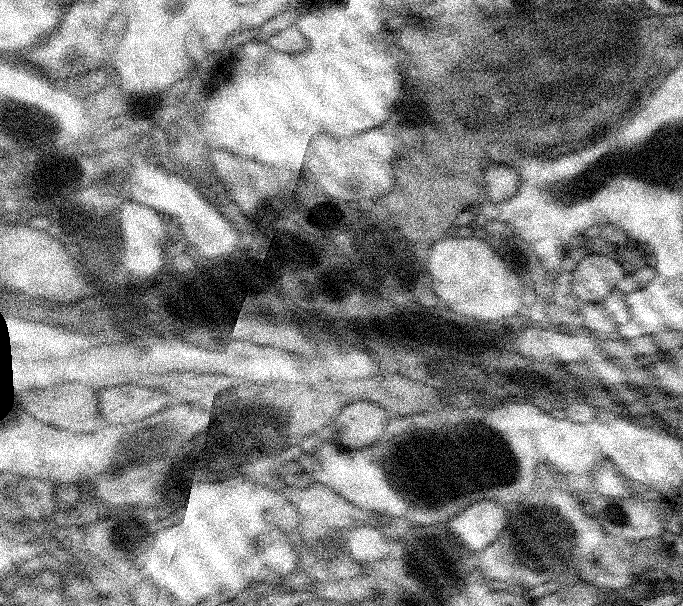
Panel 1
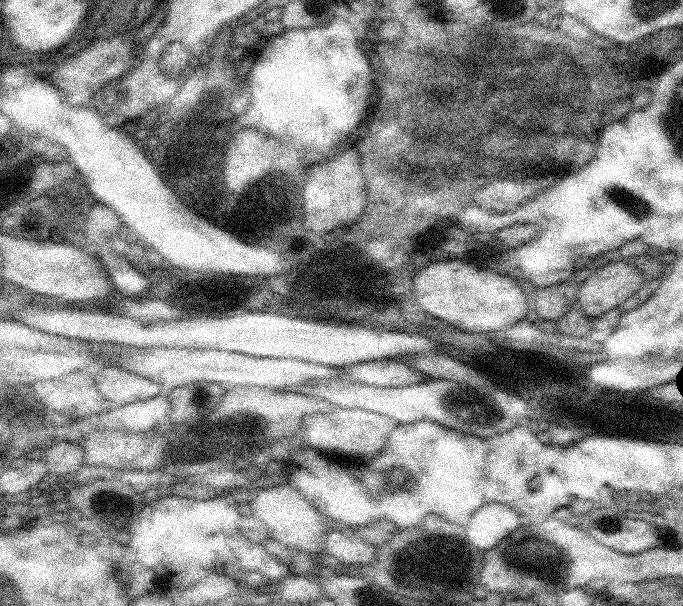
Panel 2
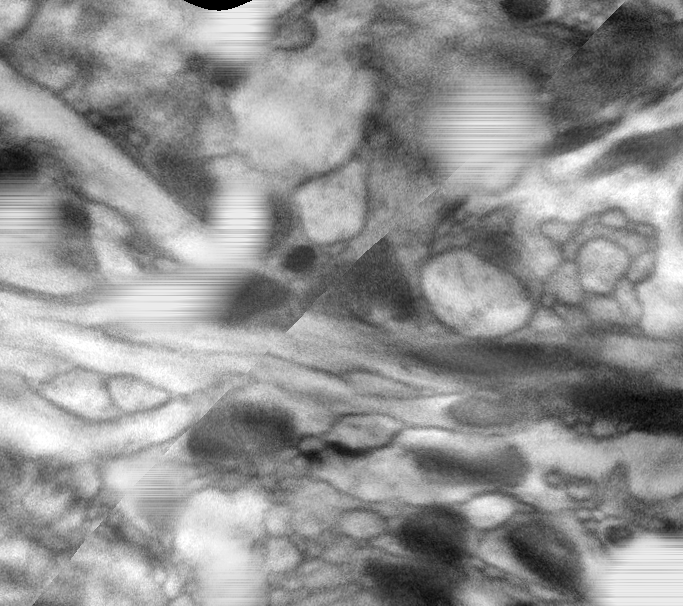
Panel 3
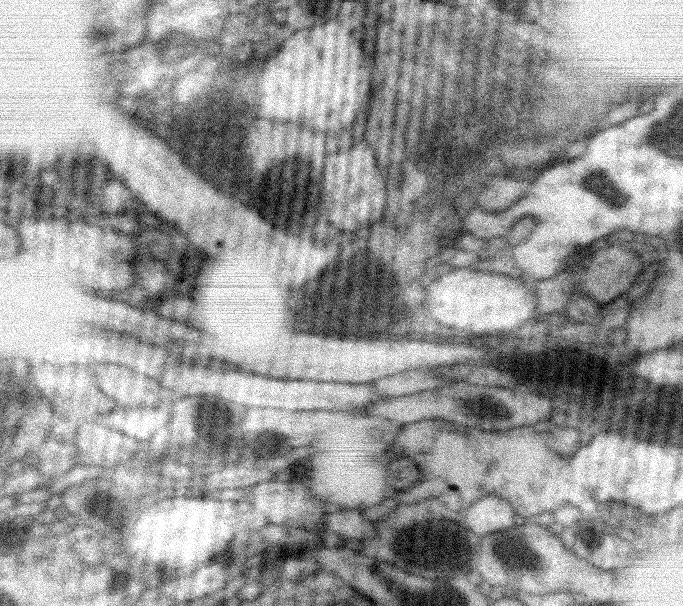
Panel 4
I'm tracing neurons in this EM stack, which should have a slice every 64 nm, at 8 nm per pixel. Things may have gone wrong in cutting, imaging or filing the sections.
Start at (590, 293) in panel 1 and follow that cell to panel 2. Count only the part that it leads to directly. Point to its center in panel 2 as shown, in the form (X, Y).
(612, 285)

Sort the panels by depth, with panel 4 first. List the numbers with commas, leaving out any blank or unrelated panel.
4, 2, 3, 1

